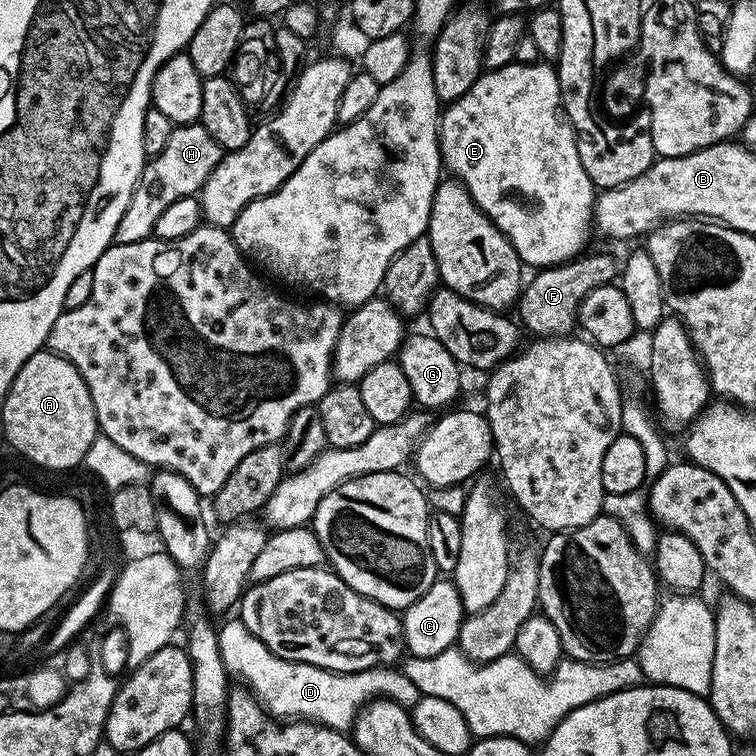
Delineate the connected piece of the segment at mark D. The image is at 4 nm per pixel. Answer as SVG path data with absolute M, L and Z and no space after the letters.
M239 618L228 619L232 620L226 621L224 625L221 623L218 628L222 662L225 664L225 669L235 679L236 676L240 679L237 681L247 685L252 695L260 701L260 705L273 717L311 720L318 724L325 724L327 728L348 730L356 723L356 715L360 709L374 700L393 700L396 704L401 704L409 710L415 708L416 703L420 701L421 694L418 686L414 686L414 682L410 682L410 678L406 678L406 674L399 667L385 666L361 672L331 672L318 666L290 662L286 658L278 658L278 654L271 652L258 637L250 634L250 630L246 630L246 626Z

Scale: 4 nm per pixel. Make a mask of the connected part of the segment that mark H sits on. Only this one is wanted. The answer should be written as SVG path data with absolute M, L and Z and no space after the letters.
M181 124L173 127L170 142L166 142L166 150L162 154L151 157L136 183L134 194L130 198L130 206L122 214L122 222L116 227L115 243L129 244L142 242L155 233L158 217L162 210L170 206L170 202L178 202L183 196L196 196L204 187L206 178L218 166L222 149L201 124Z

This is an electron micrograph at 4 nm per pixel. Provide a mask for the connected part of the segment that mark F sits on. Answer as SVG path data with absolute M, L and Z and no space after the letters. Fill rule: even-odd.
M596 252L593 256L581 254L575 260L556 264L553 268L542 268L535 273L532 281L523 285L518 301L520 316L518 320L525 329L528 328L536 338L550 336L567 336L577 327L576 315L582 298L590 290L603 284L611 284L617 279L618 264L608 256ZM573 328L573 329L572 329Z

